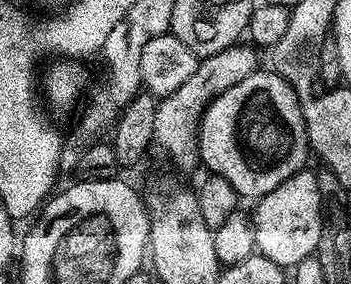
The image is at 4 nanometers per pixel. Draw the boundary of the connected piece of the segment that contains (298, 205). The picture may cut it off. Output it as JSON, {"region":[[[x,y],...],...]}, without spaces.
{"region":[[[313,173],[293,174],[280,188],[257,199],[258,206],[252,213],[252,227],[257,253],[263,254],[277,266],[292,268],[300,260],[311,257],[320,242],[322,232],[322,202],[317,192]]]}

